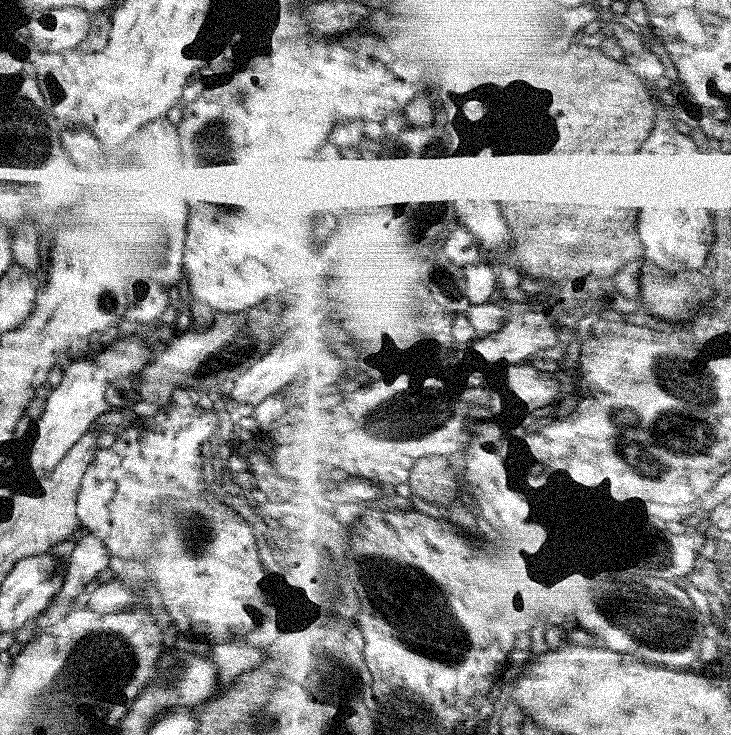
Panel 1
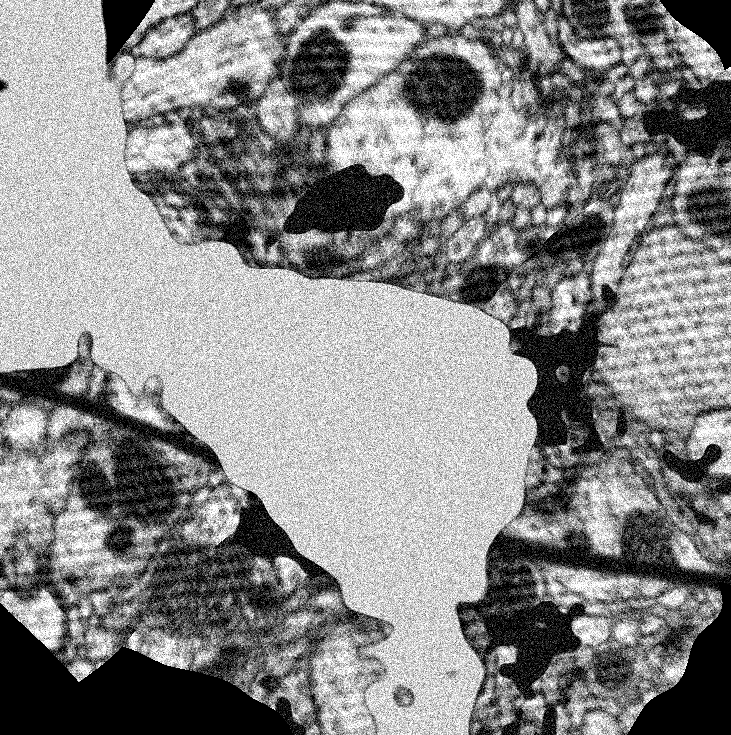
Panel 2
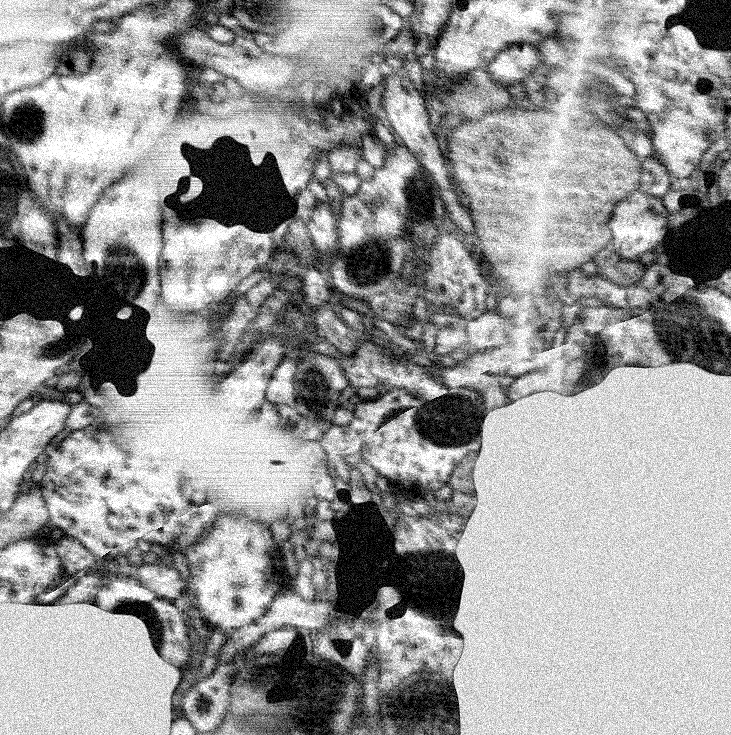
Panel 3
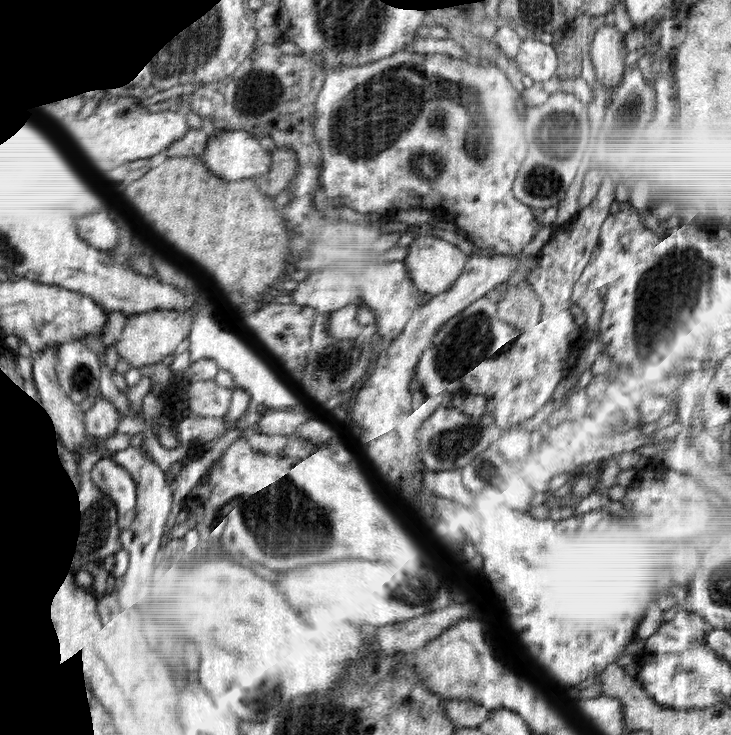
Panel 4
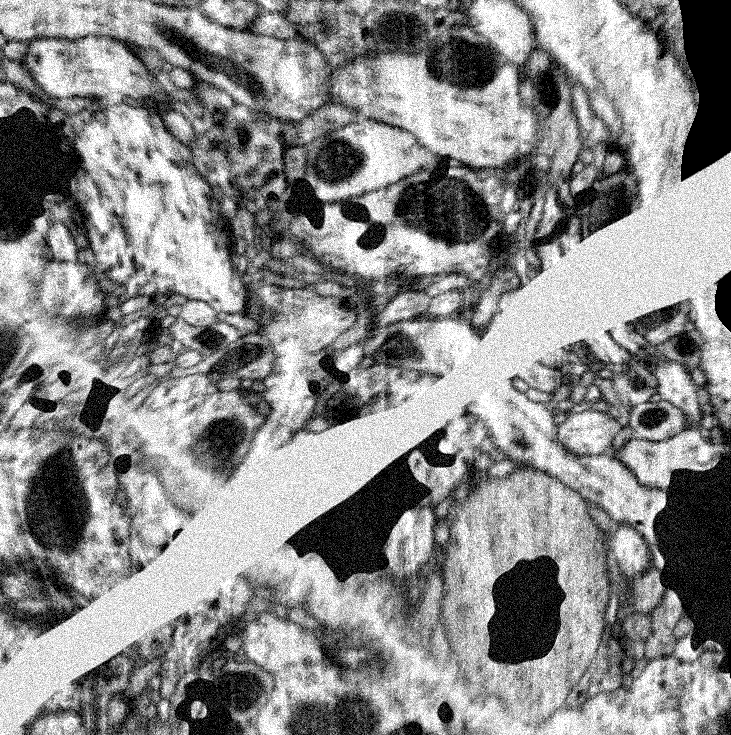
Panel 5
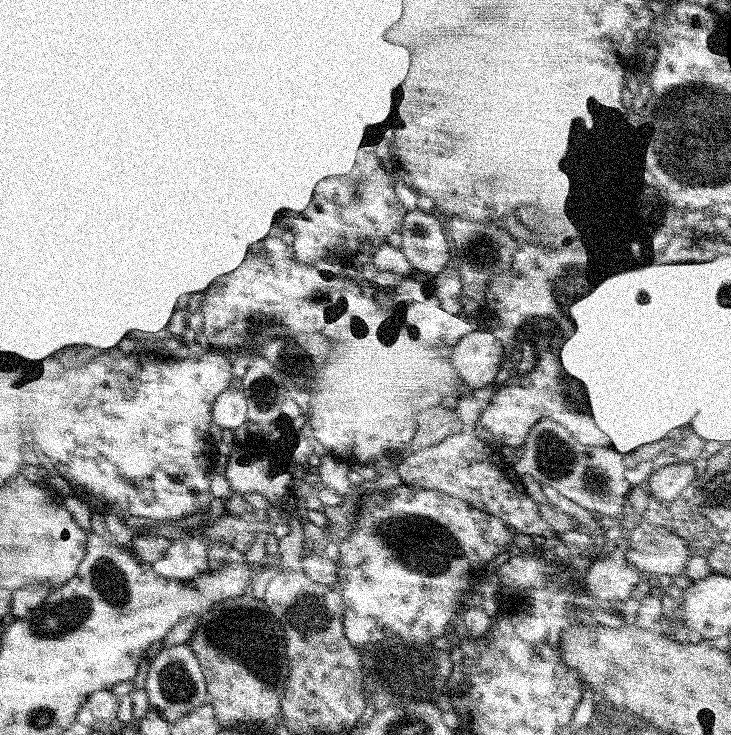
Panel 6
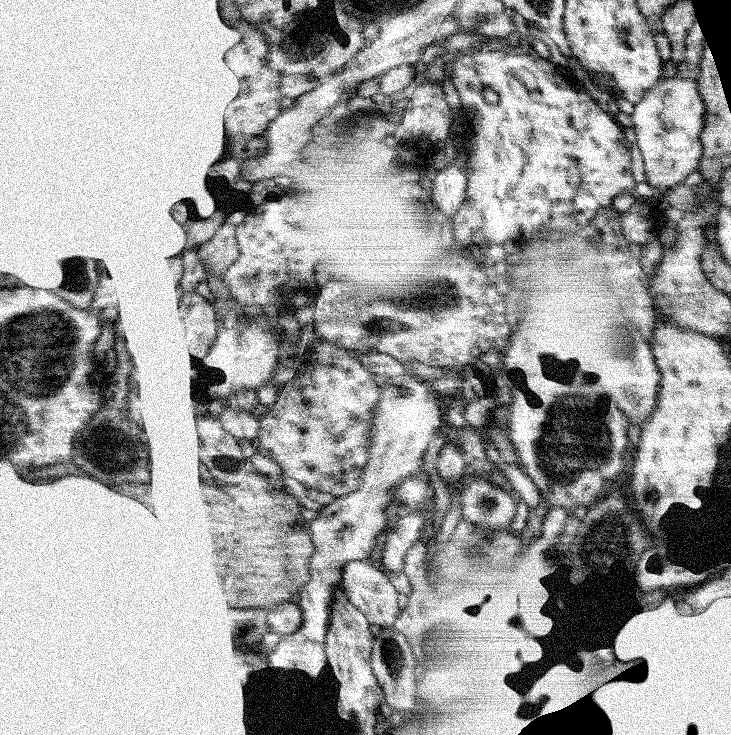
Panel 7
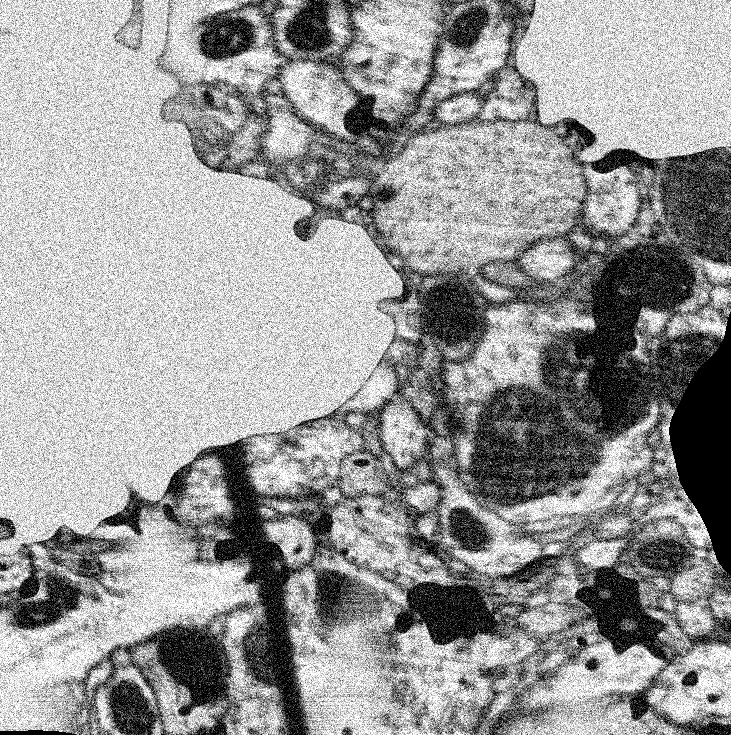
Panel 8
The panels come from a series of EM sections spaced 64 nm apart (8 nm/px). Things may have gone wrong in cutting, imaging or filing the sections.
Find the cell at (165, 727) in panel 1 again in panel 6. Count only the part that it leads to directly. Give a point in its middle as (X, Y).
(156, 730)

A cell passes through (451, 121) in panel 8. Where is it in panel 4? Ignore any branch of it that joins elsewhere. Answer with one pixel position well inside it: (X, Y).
(95, 227)

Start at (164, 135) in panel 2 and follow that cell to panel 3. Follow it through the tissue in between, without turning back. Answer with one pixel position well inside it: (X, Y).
(2, 464)

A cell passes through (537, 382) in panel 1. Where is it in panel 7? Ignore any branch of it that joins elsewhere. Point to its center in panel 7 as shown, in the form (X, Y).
(195, 328)

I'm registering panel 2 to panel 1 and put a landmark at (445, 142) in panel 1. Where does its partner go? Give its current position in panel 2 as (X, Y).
(600, 228)

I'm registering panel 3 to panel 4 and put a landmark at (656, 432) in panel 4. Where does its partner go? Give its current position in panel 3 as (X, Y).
(312, 576)

